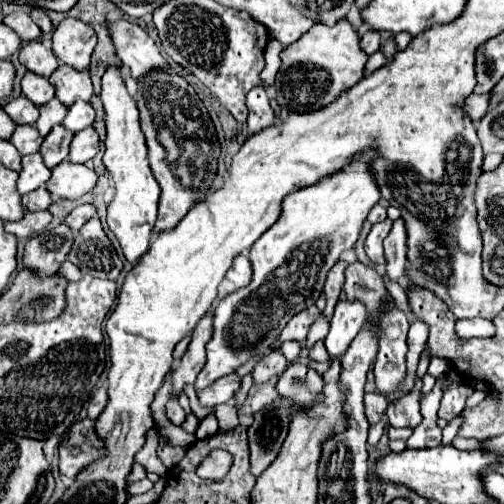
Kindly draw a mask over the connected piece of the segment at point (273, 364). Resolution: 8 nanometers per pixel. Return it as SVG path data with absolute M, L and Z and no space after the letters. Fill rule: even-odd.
M269 351L269 353L265 355L265 359L259 361L259 363L255 365L255 369L251 371L251 375L253 375L253 385L263 385L263 383L267 383L269 379L277 377L279 373L283 373L285 367L287 367L285 357L283 357L279 351Z

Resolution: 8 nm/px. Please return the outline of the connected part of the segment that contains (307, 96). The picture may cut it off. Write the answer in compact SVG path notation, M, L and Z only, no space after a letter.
M339 19L333 27L317 23L295 43L283 47L281 69L275 79L277 103L287 111L315 111L323 109L339 97L341 91L351 89L363 79L367 55L359 47L359 33L347 19Z

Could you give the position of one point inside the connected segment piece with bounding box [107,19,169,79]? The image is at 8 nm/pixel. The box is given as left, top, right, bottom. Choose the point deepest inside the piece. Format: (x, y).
(135, 48)

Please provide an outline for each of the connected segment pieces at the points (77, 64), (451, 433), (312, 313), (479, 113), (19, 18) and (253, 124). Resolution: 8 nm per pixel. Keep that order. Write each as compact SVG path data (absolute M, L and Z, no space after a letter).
M63 19L53 31L53 53L59 61L75 69L89 67L95 43L97 37L93 27L79 19Z
M459 413L453 421L449 421L447 423L447 427L443 429L443 443L451 443L453 441L453 437L459 433L459 429L461 429L461 425L463 425L463 413Z
M315 305L303 309L303 313L297 313L287 323L287 327L283 329L283 333L279 335L279 343L283 343L283 341L299 341L299 343L303 343L305 337L307 337L309 327L317 319L317 315L319 315L319 309Z
M489 93L487 95L469 95L467 101L465 101L465 109L467 109L467 115L471 117L473 123L479 123L481 117L487 113L487 105L489 105Z
M15 11L15 13L7 15L3 23L5 23L7 27L11 27L11 29L21 37L23 43L27 43L27 41L35 41L35 39L41 37L41 29L31 21L29 13Z
M253 87L247 93L247 109L249 109L249 119L247 119L249 133L257 133L259 129L265 129L267 125L271 125L271 121L275 121L275 113L269 105L263 87Z

